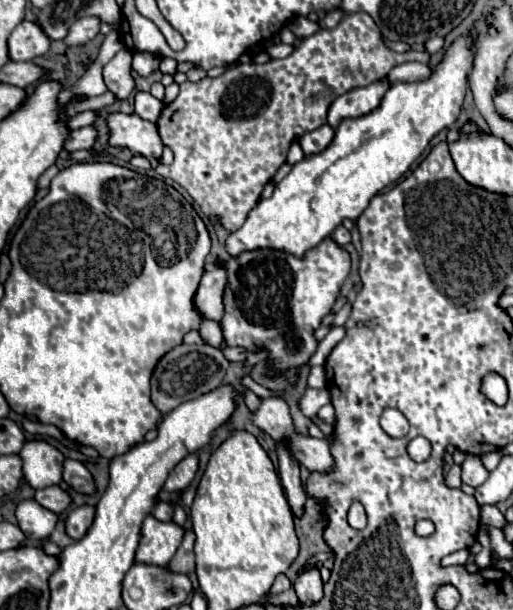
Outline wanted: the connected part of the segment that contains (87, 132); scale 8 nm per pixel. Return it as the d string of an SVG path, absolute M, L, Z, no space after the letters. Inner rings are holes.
M94 126L78 128L78 130L70 132L70 136L66 138L66 150L74 152L74 150L82 150L82 148L92 148L96 138L98 138L98 132Z

